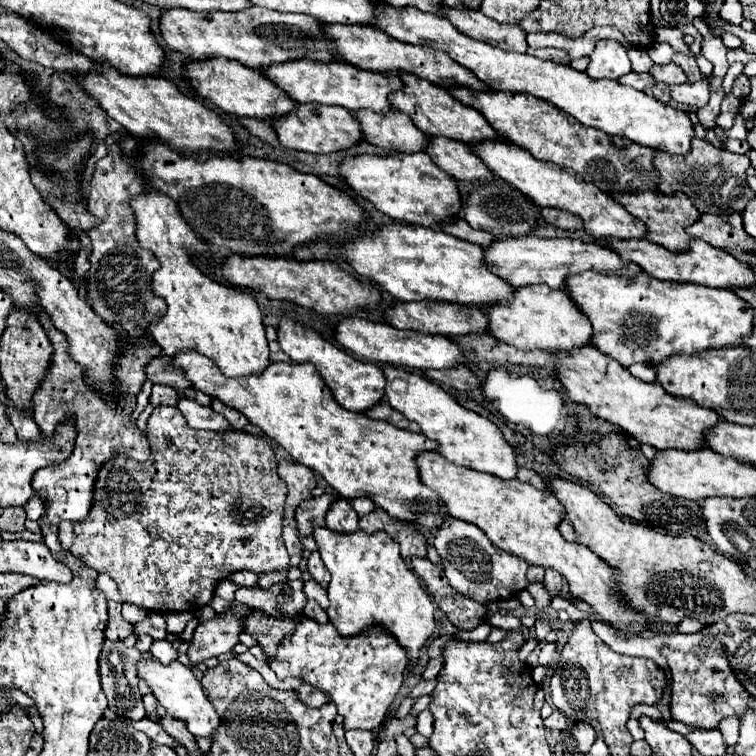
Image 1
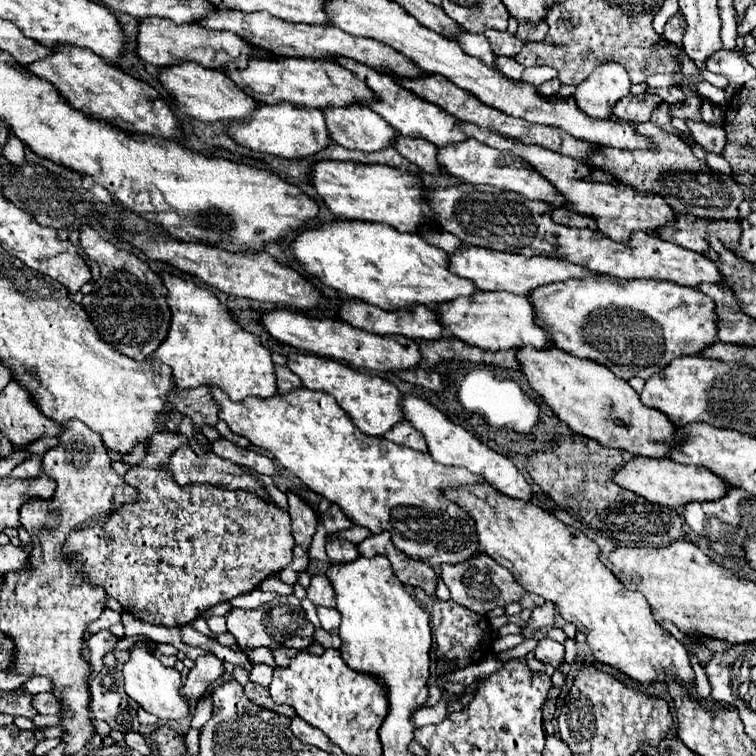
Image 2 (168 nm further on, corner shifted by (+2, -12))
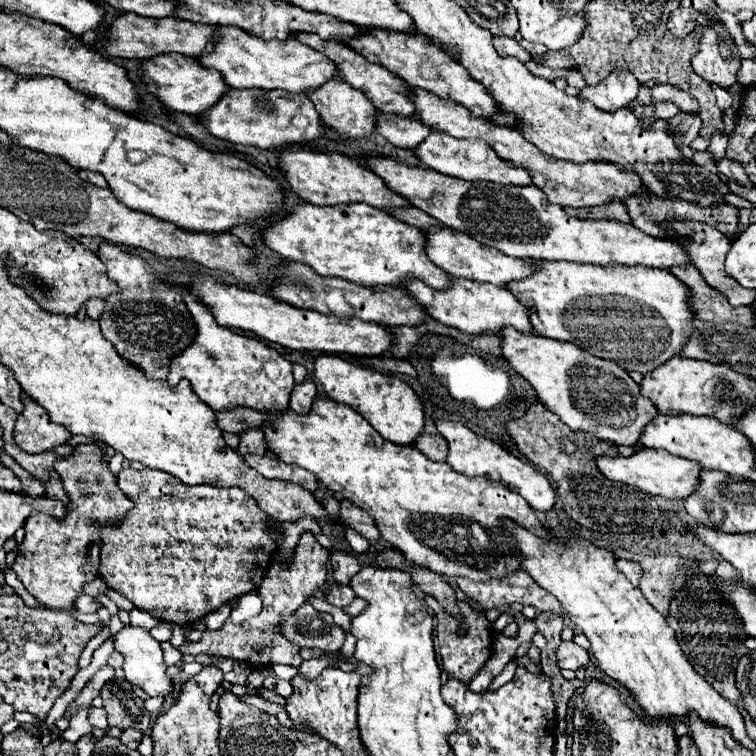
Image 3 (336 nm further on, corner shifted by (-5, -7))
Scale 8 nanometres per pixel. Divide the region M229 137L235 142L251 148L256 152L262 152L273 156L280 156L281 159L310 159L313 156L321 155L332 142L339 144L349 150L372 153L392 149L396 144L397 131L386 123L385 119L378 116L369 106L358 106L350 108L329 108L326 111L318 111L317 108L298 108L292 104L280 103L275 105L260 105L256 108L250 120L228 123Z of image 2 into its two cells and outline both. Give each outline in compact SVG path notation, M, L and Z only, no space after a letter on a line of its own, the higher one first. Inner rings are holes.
M288 103L260 105L250 116L250 120L228 123L228 133L241 146L280 156L281 159L310 159L321 155L321 151L332 143L323 111L318 111L317 108L293 107Z
M369 106L323 111L332 142L349 150L372 153L392 149L397 131Z

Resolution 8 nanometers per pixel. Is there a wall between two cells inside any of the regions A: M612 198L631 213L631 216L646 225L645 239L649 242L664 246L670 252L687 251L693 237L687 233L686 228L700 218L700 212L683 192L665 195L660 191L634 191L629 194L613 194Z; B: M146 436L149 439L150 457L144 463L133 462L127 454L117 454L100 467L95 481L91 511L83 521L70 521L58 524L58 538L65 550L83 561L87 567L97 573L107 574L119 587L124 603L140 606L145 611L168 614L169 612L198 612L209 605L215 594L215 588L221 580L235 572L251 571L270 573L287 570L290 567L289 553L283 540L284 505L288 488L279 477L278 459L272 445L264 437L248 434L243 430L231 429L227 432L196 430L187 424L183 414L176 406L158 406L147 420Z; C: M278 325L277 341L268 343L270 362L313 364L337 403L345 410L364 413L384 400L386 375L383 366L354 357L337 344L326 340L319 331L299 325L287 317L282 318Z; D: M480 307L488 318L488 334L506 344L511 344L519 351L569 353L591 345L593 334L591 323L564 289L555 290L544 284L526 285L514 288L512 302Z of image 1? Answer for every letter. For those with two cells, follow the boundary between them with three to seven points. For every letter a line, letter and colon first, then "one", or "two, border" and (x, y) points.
A: one
B: one
C: two, border (277, 340), (280, 349), (292, 362)
D: one

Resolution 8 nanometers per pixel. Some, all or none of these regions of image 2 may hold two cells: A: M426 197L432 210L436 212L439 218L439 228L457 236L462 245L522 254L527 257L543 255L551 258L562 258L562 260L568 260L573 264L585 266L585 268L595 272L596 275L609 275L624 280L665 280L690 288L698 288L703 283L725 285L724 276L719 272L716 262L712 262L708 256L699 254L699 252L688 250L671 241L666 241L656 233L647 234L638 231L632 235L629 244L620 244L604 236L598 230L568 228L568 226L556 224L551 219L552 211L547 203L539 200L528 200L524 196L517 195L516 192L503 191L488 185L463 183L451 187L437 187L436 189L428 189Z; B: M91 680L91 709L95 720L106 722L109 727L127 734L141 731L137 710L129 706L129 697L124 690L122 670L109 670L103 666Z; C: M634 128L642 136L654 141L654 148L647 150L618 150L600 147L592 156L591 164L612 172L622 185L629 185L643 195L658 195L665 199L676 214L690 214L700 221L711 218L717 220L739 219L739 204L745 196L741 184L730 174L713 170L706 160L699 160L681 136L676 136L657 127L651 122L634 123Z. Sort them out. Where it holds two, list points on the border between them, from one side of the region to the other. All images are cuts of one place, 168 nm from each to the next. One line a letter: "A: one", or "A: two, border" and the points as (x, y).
A: one
B: one
C: one

